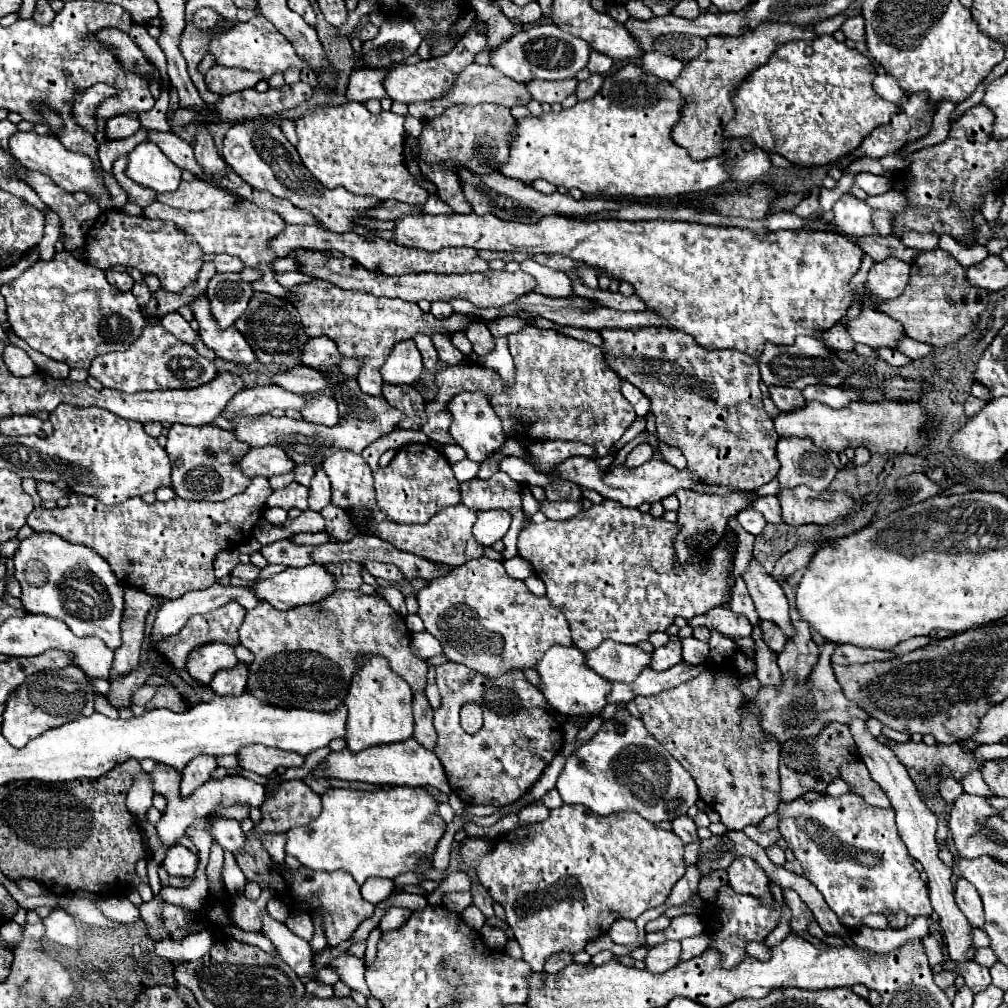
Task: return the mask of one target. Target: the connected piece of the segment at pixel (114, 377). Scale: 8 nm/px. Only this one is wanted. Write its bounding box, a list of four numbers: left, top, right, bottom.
[90,324,216,394]

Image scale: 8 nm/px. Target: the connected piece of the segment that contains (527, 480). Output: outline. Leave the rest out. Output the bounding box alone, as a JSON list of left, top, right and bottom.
[500,456,558,486]

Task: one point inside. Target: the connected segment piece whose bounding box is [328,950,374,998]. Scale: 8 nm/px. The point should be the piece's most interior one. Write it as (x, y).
(351, 969)

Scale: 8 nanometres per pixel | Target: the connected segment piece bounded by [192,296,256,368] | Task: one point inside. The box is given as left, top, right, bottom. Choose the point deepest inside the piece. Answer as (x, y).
(229, 344)

